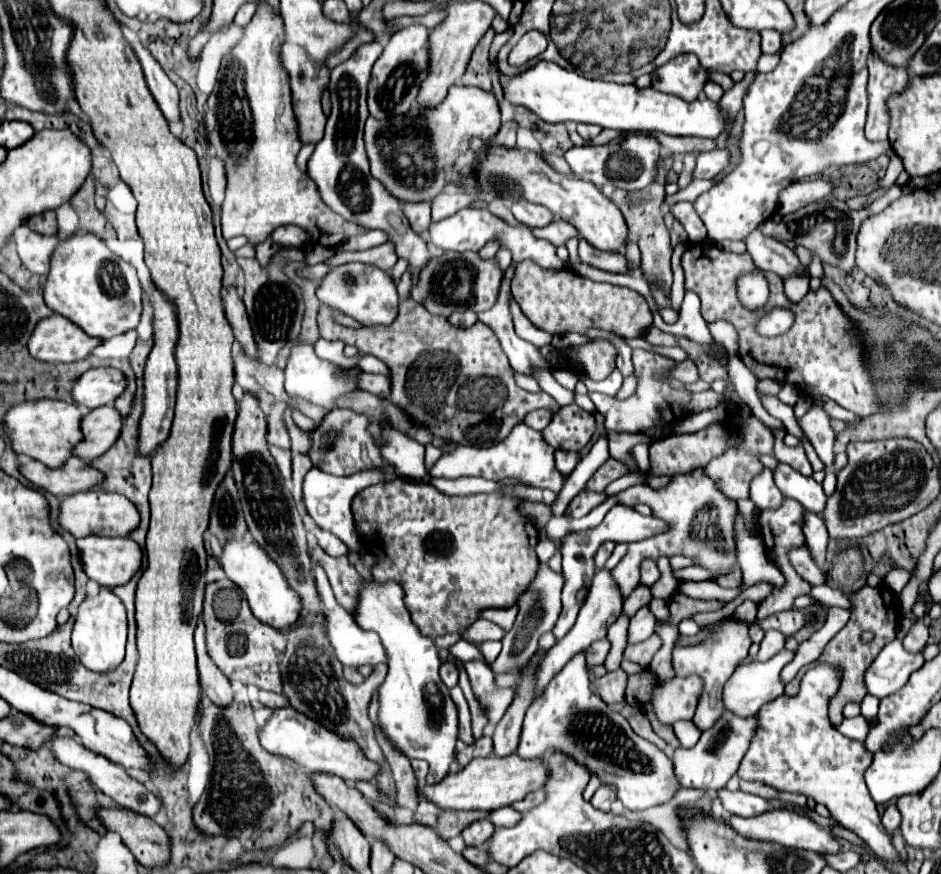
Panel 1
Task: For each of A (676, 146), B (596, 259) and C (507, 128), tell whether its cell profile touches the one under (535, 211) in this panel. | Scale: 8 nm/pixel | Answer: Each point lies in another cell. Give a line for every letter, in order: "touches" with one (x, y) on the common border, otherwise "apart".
A: apart
B: apart
C: apart

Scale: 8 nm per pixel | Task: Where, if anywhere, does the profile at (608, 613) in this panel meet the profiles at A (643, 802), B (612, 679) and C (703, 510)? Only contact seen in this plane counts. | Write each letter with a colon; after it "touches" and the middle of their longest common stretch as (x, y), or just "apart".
A: touches (559, 670)
B: apart
C: touches (617, 584)

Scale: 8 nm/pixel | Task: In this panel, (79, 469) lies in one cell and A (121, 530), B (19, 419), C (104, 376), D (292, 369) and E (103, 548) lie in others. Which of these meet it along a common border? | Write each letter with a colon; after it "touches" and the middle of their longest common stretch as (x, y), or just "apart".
A: touches (79, 492)
B: touches (50, 466)
C: apart
D: apart
E: apart

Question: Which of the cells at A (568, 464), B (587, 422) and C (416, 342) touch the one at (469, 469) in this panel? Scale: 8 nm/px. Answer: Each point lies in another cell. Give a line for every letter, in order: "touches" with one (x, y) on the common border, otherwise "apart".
A: touches (555, 464)
B: touches (547, 441)
C: touches (505, 437)

